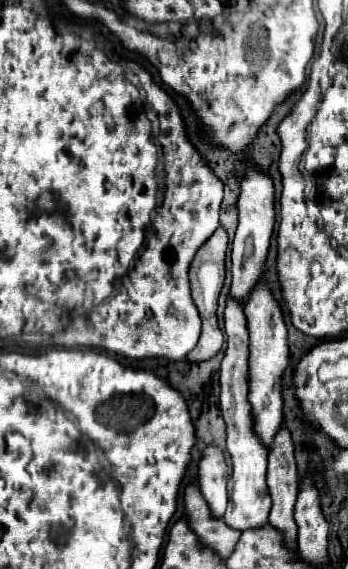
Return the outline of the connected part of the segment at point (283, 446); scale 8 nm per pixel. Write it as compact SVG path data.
M281 425L281 429L277 431L277 435L273 437L271 445L269 445L269 463L267 463L267 487L273 499L273 507L269 513L269 523L273 527L277 527L279 531L283 531L285 535L285 543L287 547L297 547L297 525L293 523L293 503L297 499L297 485L299 485L299 477L297 477L297 465L295 465L295 455L293 455L295 447L293 447L293 439L291 439L291 431Z

